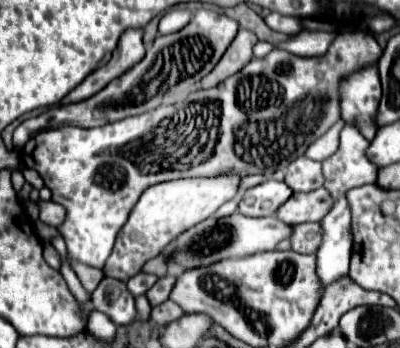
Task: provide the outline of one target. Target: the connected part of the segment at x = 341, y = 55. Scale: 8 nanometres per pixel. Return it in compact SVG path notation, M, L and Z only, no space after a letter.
M360 30L340 34L320 58L302 58L290 54L288 50L274 48L268 56L254 58L242 68L242 72L226 78L226 82L220 82L216 88L198 90L178 104L158 107L154 114L146 114L146 122L142 122L142 114L138 114L134 118L90 130L62 126L58 130L40 132L22 148L22 160L28 168L34 168L42 176L44 184L52 190L52 200L68 210L68 216L58 230L64 236L70 258L102 268L112 252L116 234L126 224L134 204L148 186L176 178L220 174L264 174L270 178L276 170L284 170L292 160L304 156L306 148L340 120L340 82L344 76L358 72L358 68L376 64L380 54L382 48L374 36Z

